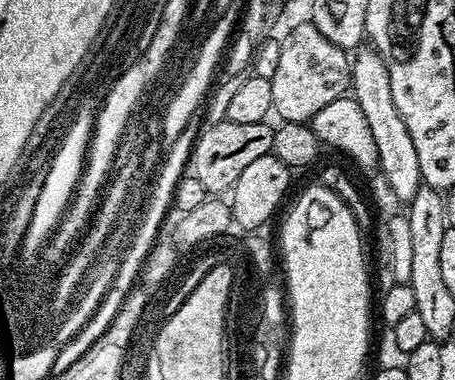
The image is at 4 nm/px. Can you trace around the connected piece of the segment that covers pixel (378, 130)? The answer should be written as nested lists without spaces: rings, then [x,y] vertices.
[[[364,44],[350,58],[350,94],[356,99],[358,108],[362,108],[366,116],[366,124],[370,124],[370,134],[374,136],[374,144],[378,144],[380,160],[379,171],[392,189],[392,194],[402,204],[408,204],[422,185],[418,168],[418,152],[414,152],[414,140],[410,140],[410,131],[402,116],[398,116],[398,107],[394,104],[394,96],[390,93],[390,72],[386,72],[386,64],[378,51],[371,45]]]

